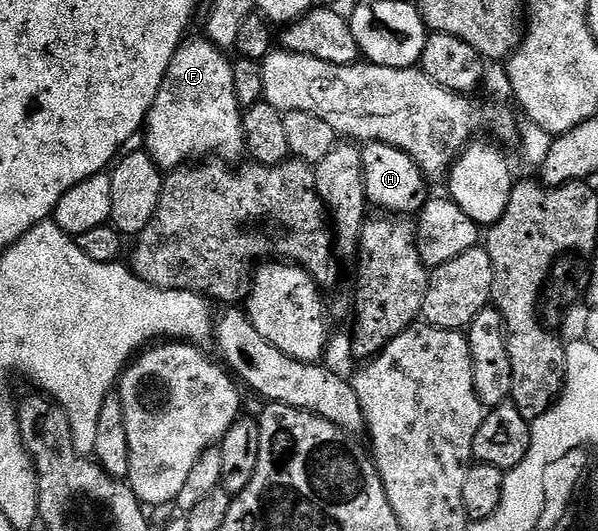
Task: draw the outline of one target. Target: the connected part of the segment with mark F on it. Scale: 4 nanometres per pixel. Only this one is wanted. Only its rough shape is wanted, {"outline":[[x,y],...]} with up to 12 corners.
{"outline":[[205,37],[172,57],[143,129],[163,171],[242,156],[243,105]]}

